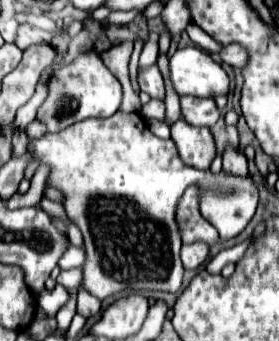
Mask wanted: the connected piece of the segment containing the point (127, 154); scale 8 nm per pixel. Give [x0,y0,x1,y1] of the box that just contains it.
[29,112,259,300]

